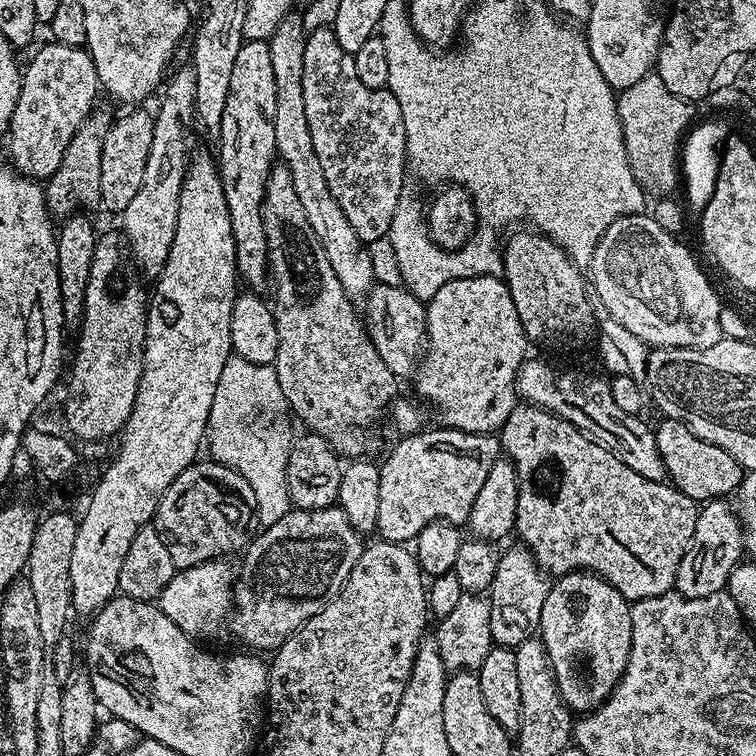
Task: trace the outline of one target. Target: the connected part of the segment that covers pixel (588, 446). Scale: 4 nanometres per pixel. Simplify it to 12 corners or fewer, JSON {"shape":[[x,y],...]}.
{"shape":[[517,403],[514,532],[552,578],[675,589],[697,501]]}

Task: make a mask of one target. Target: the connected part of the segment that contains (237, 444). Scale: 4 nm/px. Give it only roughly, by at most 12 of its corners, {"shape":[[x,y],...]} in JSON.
{"shape":[[233,355],[206,452],[250,486],[261,525],[290,510],[293,433],[272,364]]}

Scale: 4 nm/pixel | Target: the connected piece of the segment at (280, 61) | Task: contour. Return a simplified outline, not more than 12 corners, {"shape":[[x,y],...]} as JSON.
{"shape":[[299,15],[267,40],[274,142],[308,224],[352,302],[377,279],[314,154]]}

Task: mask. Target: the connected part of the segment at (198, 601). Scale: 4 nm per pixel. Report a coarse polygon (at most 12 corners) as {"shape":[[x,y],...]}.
{"shape":[[233,569],[177,571],[158,607],[188,636],[212,636],[233,611]]}

